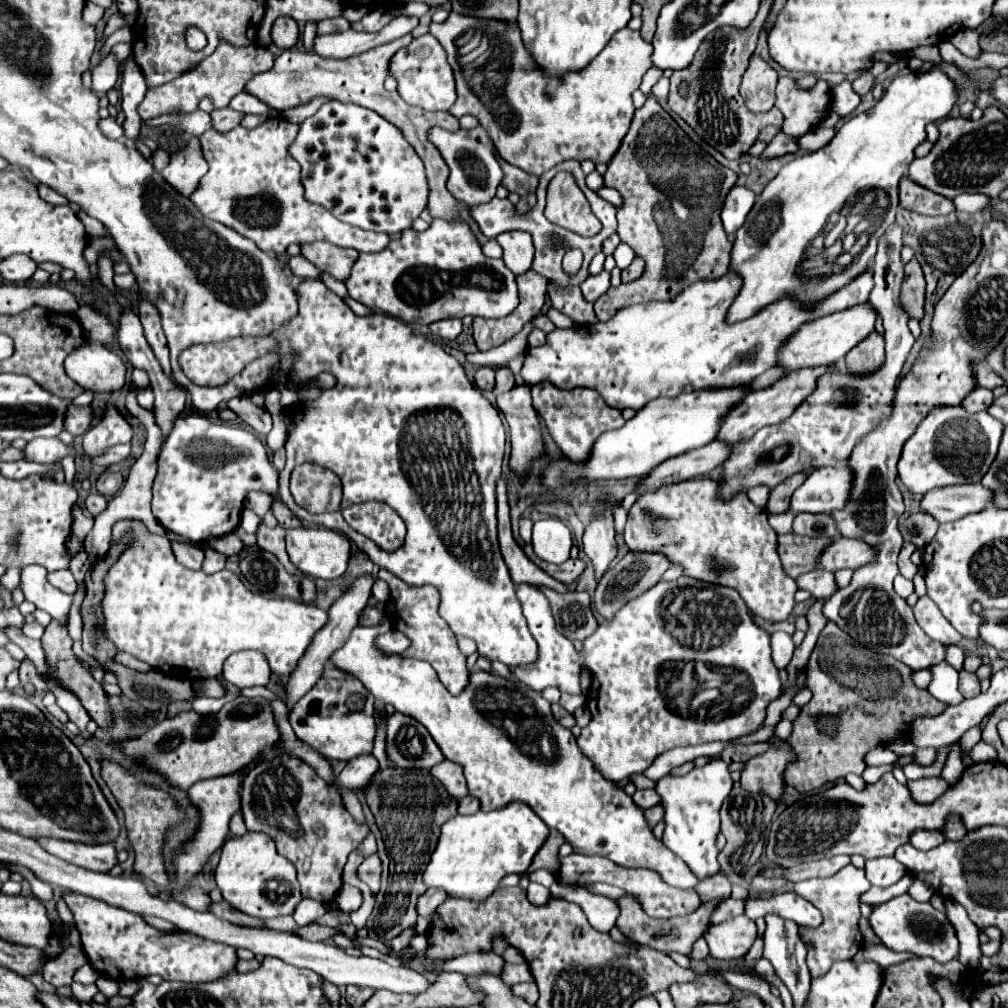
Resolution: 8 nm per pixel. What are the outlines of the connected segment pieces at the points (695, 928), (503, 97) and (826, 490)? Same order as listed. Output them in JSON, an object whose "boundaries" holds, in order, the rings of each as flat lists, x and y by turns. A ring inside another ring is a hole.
{"boundaries":[[[623,896,617,900,619,902,619,908,621,908,621,916,617,920,617,926,619,930,633,942,641,944,641,946,649,946,653,950,661,950,661,952,681,952,683,956,689,956,691,958,691,950,693,950,693,944,705,934,705,930,709,928,709,918,713,914,713,910,717,908,717,904,721,900,711,900,707,904,701,904,693,914,689,916,677,916,677,918,671,918,671,920,661,920,661,918,649,918,643,910,641,910,641,904,635,900,635,898,629,898,629,896]],[[451,12,445,22,431,24,431,34,445,48,447,62,455,72,457,84,479,84,479,92,457,90,457,102,449,112,455,118,465,114,475,116,489,132,505,162,537,177,565,160,583,162,591,158,595,164,607,164,621,146,634,116,631,96,639,88,643,74,653,66,653,46,643,42,639,32,631,28,623,28,613,34,605,50,601,50,585,70,553,78,549,78,549,74,527,52,515,22,473,18],[477,30,487,38,485,48,479,40,479,46,475,46,471,54,457,54,457,50,461,50],[501,60,511,68,509,86,505,86,505,76,499,78,499,70,505,70]],[[817,468,791,496,791,508,795,512,833,514,833,510,845,508,853,488,853,470,841,468]]]}

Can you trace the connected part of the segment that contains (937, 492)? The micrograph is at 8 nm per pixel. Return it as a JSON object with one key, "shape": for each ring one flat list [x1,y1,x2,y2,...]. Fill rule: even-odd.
{"shape":[[963,484,963,486,943,486,927,492,919,506,921,512,935,518,939,524,963,518,971,512,991,506,991,494,981,484]]}

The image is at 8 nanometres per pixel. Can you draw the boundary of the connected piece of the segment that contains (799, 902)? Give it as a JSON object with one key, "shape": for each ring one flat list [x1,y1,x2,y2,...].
{"shape":[[795,892,775,894,771,898,749,898,745,914,751,920,763,918,765,914,777,914,785,920,793,920,795,924,805,924,805,926,821,924,821,912,811,902,805,902,801,896,797,896]]}

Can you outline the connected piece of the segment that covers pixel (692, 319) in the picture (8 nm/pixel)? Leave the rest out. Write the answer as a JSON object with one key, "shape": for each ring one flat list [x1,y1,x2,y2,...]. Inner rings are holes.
{"shape":[[867,266,865,272,861,272,857,278,849,282,849,286,843,286,841,290,835,290,827,298,813,302,813,306,805,306,805,302,793,296,781,296,773,304,759,310,755,316,743,322,727,324,725,316,729,312,729,306,737,298,741,286,743,286,741,276,729,270,725,276,717,280,693,282,671,300,627,306,619,310,609,322,575,326,569,330,557,328,547,336,545,346,531,348,527,352,525,364,521,368,521,378,529,386,539,384,539,382,553,382,555,386,567,388,567,390,577,388,577,386,593,388,605,398,609,406,645,406,653,398,669,396,681,390,693,392,693,390,707,390,713,386,741,386,745,382,755,380,765,370,777,366,779,350,785,346,791,334,799,330,805,322,811,322,825,314,833,314,841,308,867,302,869,292,873,290,873,268]]}

